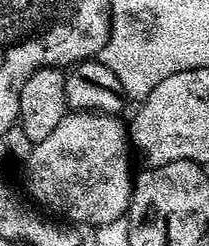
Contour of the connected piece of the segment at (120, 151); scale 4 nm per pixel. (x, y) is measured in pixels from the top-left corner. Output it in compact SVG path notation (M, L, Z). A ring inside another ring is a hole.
M93 110L67 111L55 129L43 141L35 143L30 148L30 157L26 160L26 188L36 203L47 208L47 213L75 225L92 224L91 226L99 226L125 217L126 211L130 208L130 196L134 193L132 172L130 176L132 144L128 139L127 125L122 125L118 118L114 114L103 114Z

